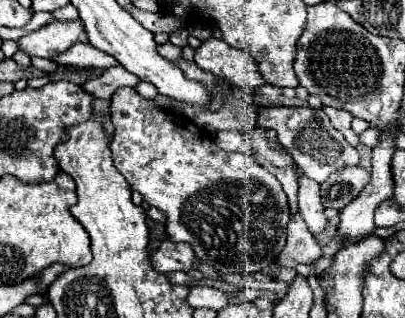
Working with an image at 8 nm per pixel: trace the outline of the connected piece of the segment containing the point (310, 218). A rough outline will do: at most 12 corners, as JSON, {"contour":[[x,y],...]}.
{"contour":[[298,176],[298,206],[312,234],[326,228],[320,184]]}

